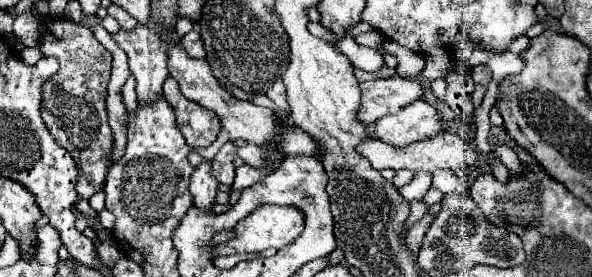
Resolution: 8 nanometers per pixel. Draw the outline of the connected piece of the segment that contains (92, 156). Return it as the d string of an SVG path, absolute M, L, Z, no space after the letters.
M45 17L41 21L39 51L43 57L55 57L59 61L57 75L43 83L41 117L53 135L53 139L69 151L79 169L77 193L81 199L89 199L103 189L109 153L113 147L113 135L107 125L107 83L111 73L111 53L95 39L89 27L75 23L67 17Z

